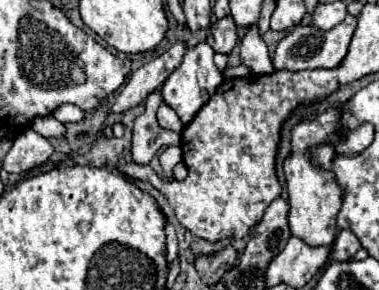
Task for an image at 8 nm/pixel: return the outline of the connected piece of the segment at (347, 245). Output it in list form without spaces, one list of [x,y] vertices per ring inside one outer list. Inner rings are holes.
[[[341,230],[331,250],[331,262],[351,262],[355,252],[361,248],[357,236],[351,230]]]

